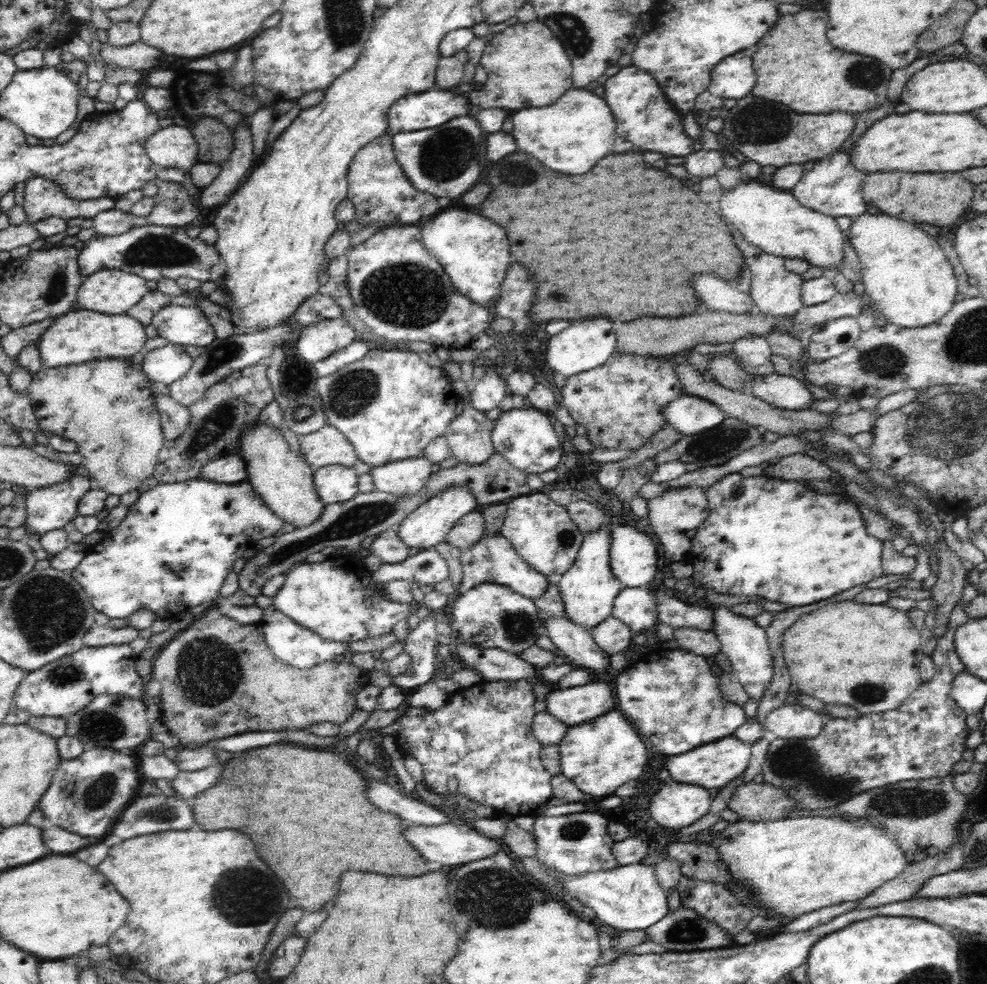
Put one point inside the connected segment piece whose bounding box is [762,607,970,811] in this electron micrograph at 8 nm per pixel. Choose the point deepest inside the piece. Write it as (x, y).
(925, 737)

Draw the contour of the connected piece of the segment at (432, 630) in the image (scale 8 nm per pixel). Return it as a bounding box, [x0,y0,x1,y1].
[391,611,444,693]

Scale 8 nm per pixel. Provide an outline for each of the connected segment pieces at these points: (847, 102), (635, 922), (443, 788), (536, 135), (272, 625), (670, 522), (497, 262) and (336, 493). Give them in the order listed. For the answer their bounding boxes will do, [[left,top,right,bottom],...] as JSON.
[[752,8,894,115],[558,862,668,930],[395,680,553,816],[511,90,616,174],[260,605,352,669],[646,486,710,550],[420,208,512,308],[314,464,360,505]]

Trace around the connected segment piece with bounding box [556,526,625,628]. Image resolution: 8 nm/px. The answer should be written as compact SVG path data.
M603 526L584 534L584 542L576 560L564 574L556 578L564 603L565 617L576 625L584 624L591 628L599 625L607 616L612 615L615 598L625 588L610 569L613 528L614 526Z

